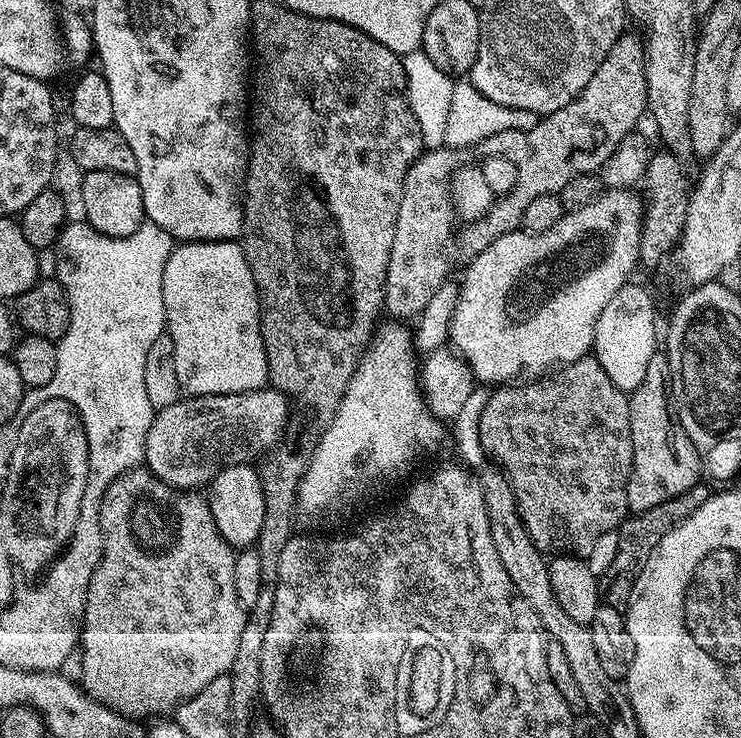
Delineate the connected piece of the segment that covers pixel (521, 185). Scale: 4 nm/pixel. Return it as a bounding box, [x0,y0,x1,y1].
[460,32,647,261]

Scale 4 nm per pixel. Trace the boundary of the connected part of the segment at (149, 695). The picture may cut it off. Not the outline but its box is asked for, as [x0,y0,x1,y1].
[78,466,246,718]

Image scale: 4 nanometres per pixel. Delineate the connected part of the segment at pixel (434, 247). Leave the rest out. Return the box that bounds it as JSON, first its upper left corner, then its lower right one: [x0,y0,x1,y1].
[384,146,458,322]

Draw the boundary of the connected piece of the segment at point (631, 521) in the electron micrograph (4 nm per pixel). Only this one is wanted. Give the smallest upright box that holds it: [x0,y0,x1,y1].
[599,482,714,609]

